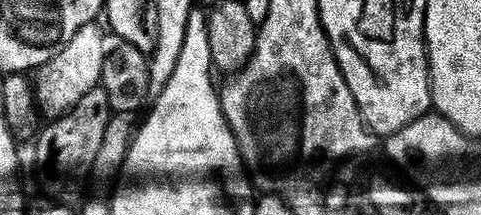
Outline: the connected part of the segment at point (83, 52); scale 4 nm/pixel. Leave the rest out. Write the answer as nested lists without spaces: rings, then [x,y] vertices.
[[[86,23],[67,44],[60,49],[49,61],[45,61],[34,72],[33,90],[35,101],[40,112],[43,111],[47,117],[58,117],[64,115],[89,89],[93,89],[99,82],[101,73],[101,61],[105,50],[103,35],[98,31],[95,23]]]

